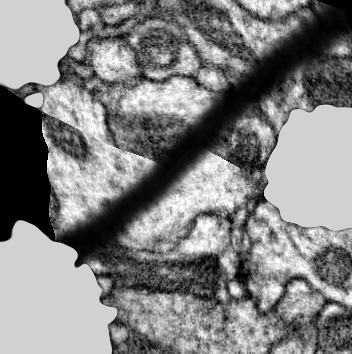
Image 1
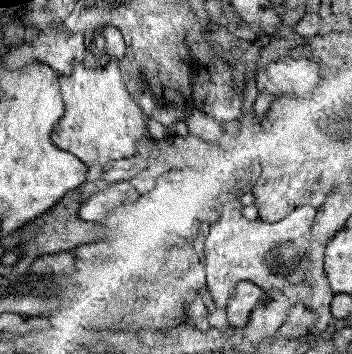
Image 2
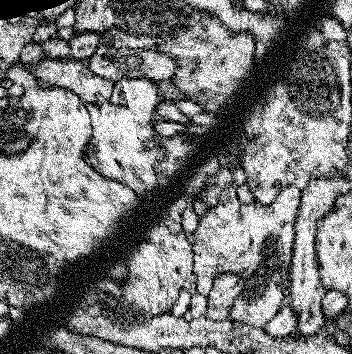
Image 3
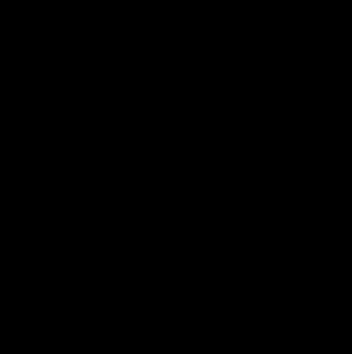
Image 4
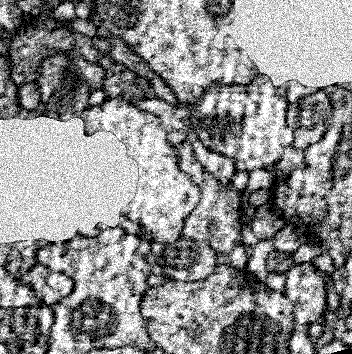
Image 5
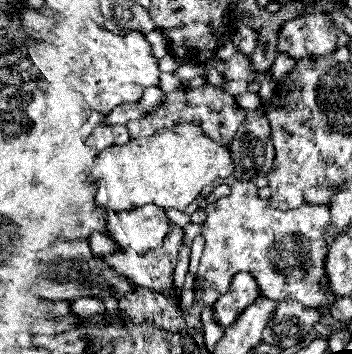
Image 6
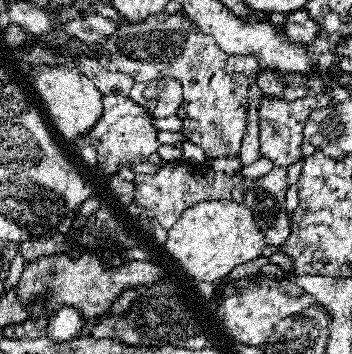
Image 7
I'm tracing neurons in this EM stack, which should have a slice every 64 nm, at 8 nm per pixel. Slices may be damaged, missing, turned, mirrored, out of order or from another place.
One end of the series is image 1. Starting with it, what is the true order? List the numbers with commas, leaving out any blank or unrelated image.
1, 5, 6, 2, 3, 7

